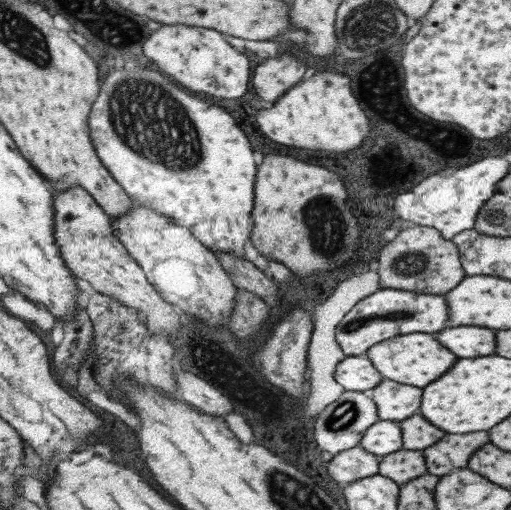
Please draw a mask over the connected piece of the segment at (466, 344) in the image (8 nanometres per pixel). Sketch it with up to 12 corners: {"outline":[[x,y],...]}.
{"outline":[[446,327],[436,341],[462,359],[494,353],[492,331]]}

